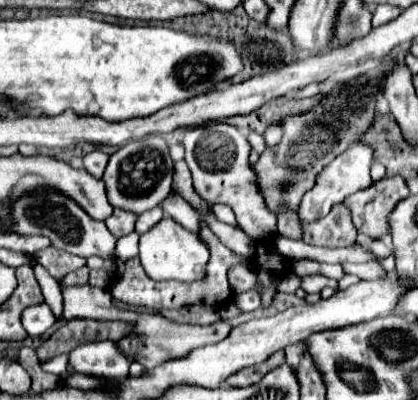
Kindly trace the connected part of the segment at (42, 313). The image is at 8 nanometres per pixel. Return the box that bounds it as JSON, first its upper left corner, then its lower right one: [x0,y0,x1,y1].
[22,303,56,337]

